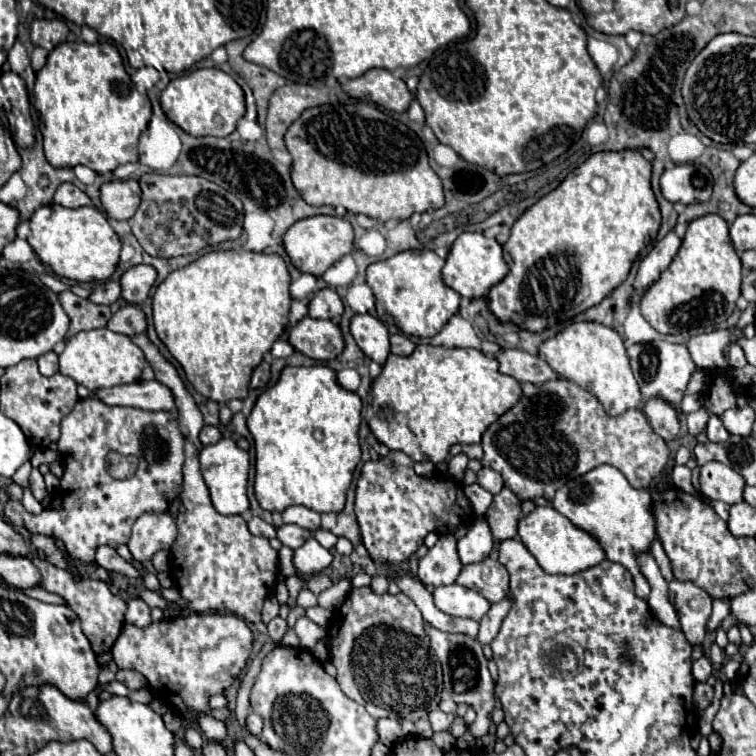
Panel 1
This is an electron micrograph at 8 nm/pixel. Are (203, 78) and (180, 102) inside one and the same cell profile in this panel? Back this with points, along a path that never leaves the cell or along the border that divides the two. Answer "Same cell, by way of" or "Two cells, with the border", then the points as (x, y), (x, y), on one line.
Same cell, by way of (188, 86)

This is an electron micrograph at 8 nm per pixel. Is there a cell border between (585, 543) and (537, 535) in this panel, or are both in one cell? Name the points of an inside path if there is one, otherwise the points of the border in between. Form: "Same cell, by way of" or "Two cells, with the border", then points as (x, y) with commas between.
Same cell, by way of (573, 560), (551, 559)

